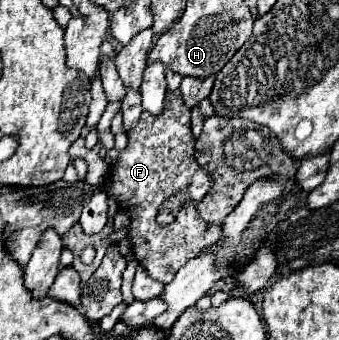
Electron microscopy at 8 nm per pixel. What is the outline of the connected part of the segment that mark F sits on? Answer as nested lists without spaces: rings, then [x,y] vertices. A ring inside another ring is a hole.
[[[178,92],[168,94],[164,110],[158,116],[146,112],[140,116],[138,124],[128,134],[128,146],[120,152],[120,160],[108,170],[108,176],[104,180],[104,190],[108,194],[108,204],[110,204],[110,216],[106,228],[100,234],[88,236],[82,232],[80,224],[76,224],[62,236],[62,244],[74,252],[72,266],[80,274],[82,282],[86,282],[98,268],[100,260],[106,254],[108,242],[116,244],[126,236],[124,228],[128,230],[134,256],[146,268],[148,276],[162,284],[172,282],[174,274],[178,272],[178,268],[186,264],[186,260],[194,258],[220,238],[220,226],[204,222],[196,210],[196,204],[206,194],[206,190],[210,190],[210,184],[212,182],[208,174],[194,160],[190,108],[184,106]],[[176,194],[184,196],[188,194],[190,202],[180,206],[174,222],[166,226],[160,224],[154,226],[154,210]],[[86,246],[94,246],[96,250],[96,258],[88,266],[80,262],[80,252]]]

